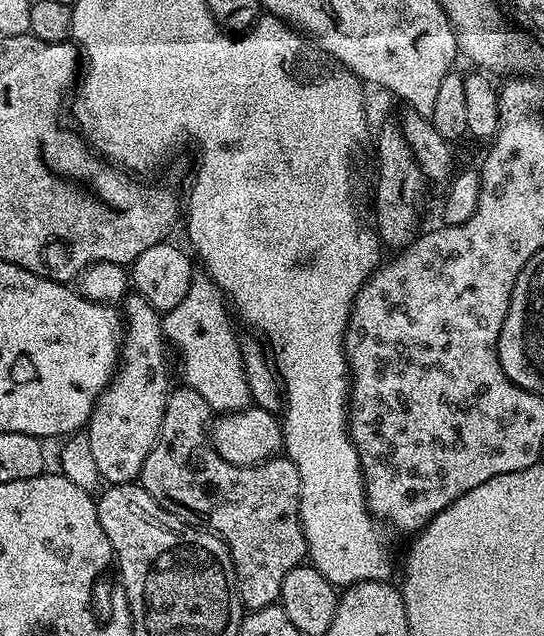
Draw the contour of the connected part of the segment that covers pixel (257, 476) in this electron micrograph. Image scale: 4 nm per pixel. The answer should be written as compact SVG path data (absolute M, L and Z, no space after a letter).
M187 385L175 386L166 402L166 416L156 445L148 453L142 466L140 486L164 509L168 509L168 513L180 516L187 523L205 524L219 539L223 539L226 548L230 550L231 564L240 563L240 573L236 577L241 579L244 588L270 585L274 587L274 592L282 594L282 589L276 589L276 585L280 585L278 584L280 571L272 565L272 561L268 561L268 557L272 557L270 553L274 549L274 541L298 541L298 556L305 560L308 555L306 535L302 531L302 519L298 516L302 496L300 473L294 468L294 462L288 458L281 460L282 467L278 467L279 460L274 457L267 459L265 463L256 463L252 467L237 467L224 461L224 457L220 457L220 453L215 450L209 452L210 464L207 467L182 467L182 447L178 443L209 444L208 424L211 419L212 412L208 401L196 389Z

